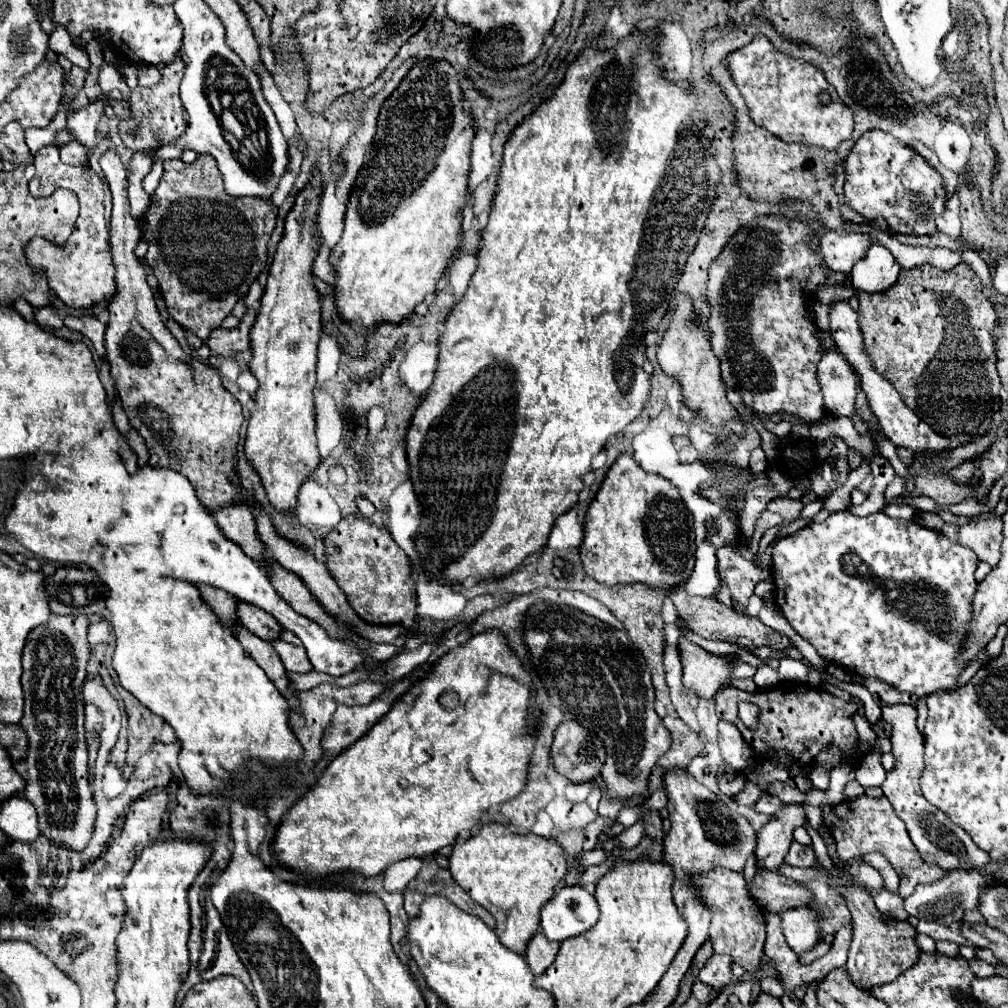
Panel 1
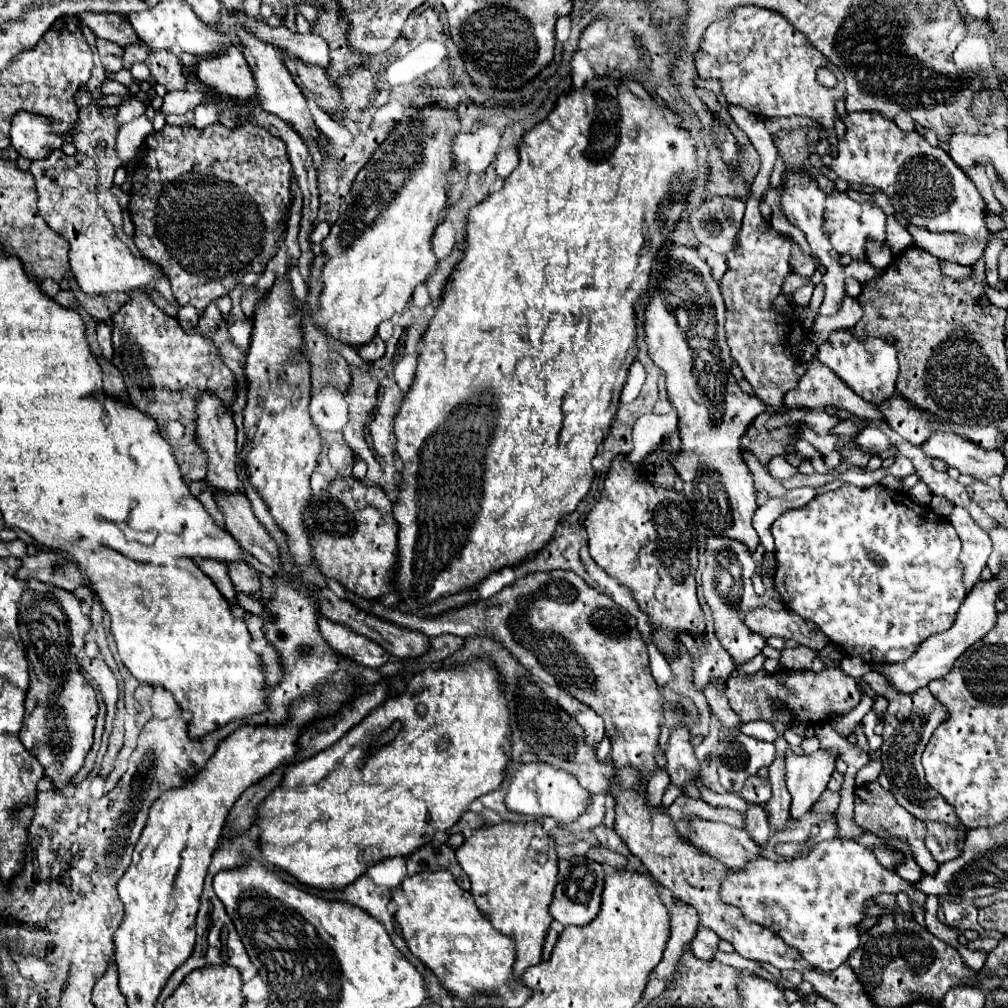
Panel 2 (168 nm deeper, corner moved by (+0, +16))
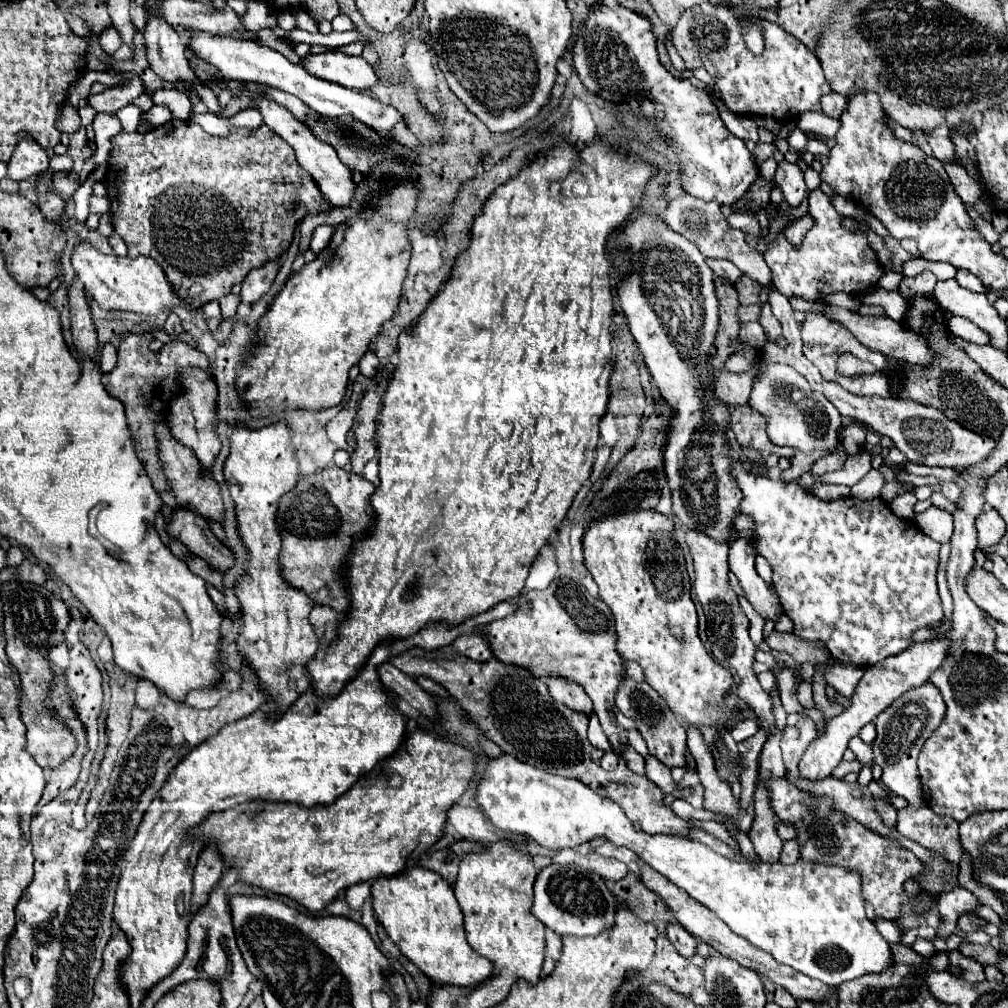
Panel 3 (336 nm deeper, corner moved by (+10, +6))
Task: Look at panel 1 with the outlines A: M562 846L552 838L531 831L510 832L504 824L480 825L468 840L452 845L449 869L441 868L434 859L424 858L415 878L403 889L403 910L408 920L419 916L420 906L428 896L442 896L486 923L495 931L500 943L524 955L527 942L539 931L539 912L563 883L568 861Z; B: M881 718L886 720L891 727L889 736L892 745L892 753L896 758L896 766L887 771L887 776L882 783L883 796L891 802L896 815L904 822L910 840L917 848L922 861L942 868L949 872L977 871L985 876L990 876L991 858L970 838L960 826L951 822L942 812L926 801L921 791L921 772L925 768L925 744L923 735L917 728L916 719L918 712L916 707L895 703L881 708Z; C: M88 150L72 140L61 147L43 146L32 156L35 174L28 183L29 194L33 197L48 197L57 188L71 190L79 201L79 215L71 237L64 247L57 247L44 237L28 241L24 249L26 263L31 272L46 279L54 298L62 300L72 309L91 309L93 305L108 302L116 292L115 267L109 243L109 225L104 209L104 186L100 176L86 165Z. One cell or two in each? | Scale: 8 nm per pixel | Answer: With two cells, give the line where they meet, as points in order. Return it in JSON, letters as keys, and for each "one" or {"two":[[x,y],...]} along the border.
{"A":{"two":[[449,869],[453,879],[491,914],[494,918],[495,930]]},"B":"one","C":{"two":[[58,147],[57,153],[63,163],[81,166]]}}

